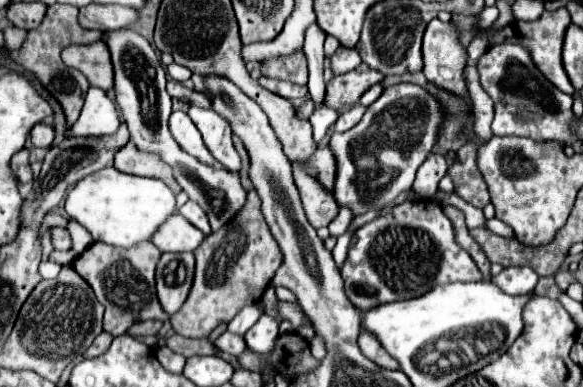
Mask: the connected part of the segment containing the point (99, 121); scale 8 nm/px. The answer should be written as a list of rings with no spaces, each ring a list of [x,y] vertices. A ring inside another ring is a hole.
[[[89,88],[85,106],[77,122],[67,128],[63,134],[67,136],[105,136],[113,134],[119,128],[119,114],[115,102],[107,96],[107,92],[99,88]]]

